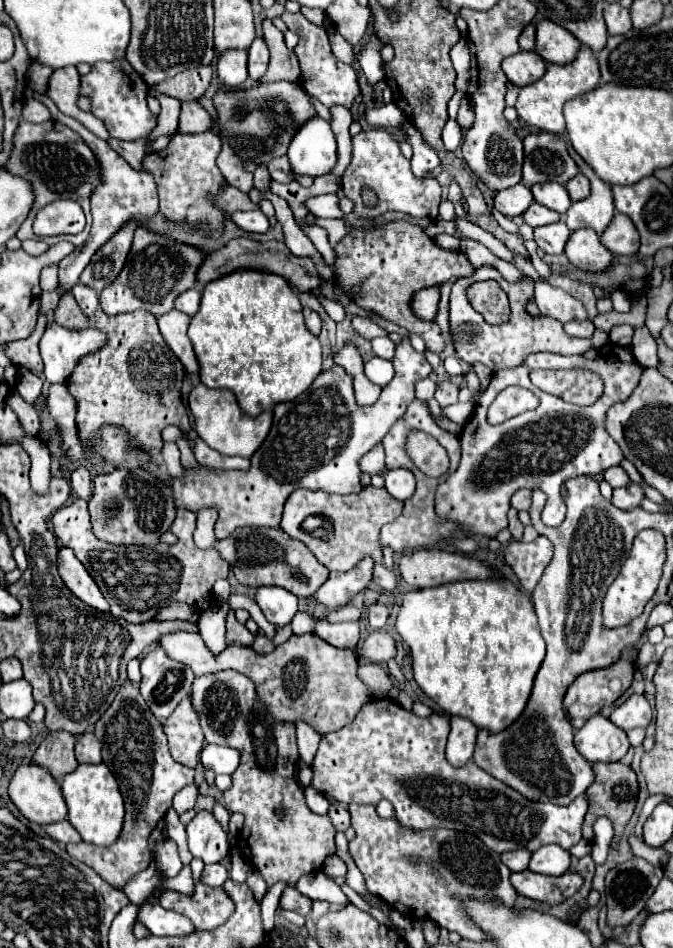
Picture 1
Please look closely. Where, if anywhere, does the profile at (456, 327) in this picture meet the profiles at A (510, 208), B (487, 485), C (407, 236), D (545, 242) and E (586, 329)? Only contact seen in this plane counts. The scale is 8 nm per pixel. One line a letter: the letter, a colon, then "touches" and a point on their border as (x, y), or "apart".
A: apart
B: touches (548, 352)
C: touches (465, 276)
D: apart
E: touches (577, 336)

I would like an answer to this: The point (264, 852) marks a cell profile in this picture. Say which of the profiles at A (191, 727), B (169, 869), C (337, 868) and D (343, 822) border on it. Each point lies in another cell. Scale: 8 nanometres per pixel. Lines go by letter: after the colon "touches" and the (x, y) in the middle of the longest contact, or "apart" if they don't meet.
A: touches (198, 719)
B: apart
C: touches (325, 859)
D: touches (331, 823)

